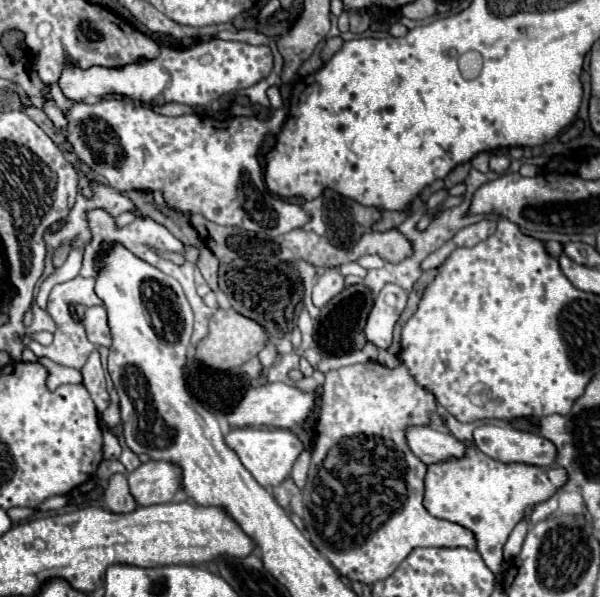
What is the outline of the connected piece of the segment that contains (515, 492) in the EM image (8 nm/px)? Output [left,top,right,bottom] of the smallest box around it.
[422,446,568,574]

